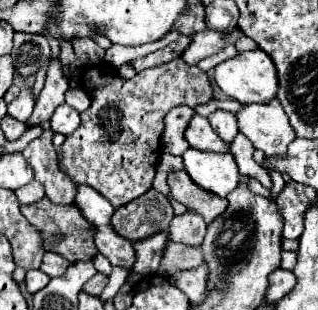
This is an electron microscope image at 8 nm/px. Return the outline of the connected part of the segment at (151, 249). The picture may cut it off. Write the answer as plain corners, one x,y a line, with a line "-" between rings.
159,233
159,237
149,237
149,241
133,243
137,251
137,261
133,271
139,275
153,275
159,265
159,253
163,253
163,245
167,243
167,233

